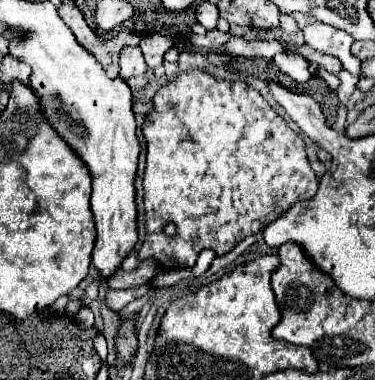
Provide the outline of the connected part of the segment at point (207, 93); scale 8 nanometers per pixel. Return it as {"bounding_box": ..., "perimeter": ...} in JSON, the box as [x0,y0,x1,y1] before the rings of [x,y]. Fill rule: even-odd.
{"bounding_box":[138,68,318,270],"perimeter":[[[190,68],[178,74],[176,80],[164,84],[156,96],[152,98],[154,102],[154,110],[150,114],[146,114],[144,118],[144,126],[142,132],[146,136],[148,142],[148,160],[146,160],[146,174],[144,174],[144,206],[146,206],[146,240],[138,252],[138,260],[144,260],[148,256],[156,258],[156,262],[160,262],[160,268],[170,270],[170,268],[192,268],[196,264],[198,254],[204,248],[210,248],[216,252],[216,256],[224,256],[228,254],[238,242],[242,242],[246,236],[258,234],[262,228],[266,228],[270,222],[274,222],[278,216],[282,216],[292,204],[300,202],[300,200],[310,200],[316,190],[318,190],[318,180],[310,168],[310,162],[306,158],[304,152],[304,142],[302,138],[288,128],[288,124],[268,106],[268,102],[260,96],[260,92],[256,88],[252,88],[246,82],[240,80],[216,80],[212,74],[208,74],[206,70],[200,68]],[[172,222],[176,224],[176,236],[168,238],[164,234],[164,226]]]}

